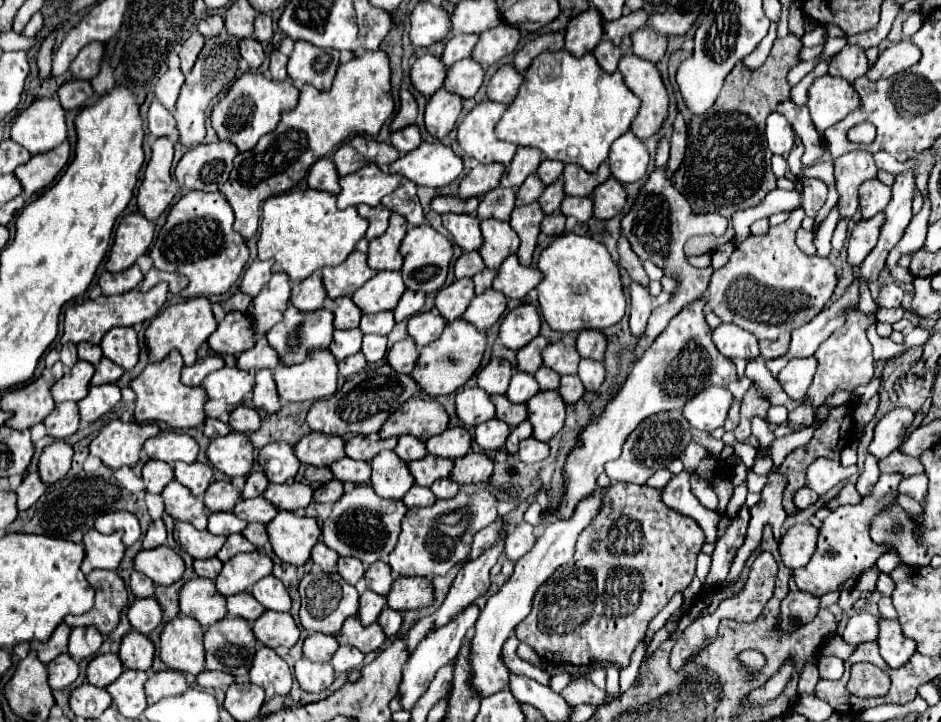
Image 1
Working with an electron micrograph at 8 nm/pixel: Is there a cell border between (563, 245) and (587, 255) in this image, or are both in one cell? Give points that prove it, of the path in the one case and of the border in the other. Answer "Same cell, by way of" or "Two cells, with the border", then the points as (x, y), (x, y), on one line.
Same cell, by way of (563, 249)

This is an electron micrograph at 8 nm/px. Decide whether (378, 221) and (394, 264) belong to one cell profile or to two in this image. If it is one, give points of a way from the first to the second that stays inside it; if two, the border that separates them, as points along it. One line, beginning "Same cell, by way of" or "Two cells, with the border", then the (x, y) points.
Two cells, with the border (370, 243), (372, 240), (379, 238), (380, 236), (382, 236), (382, 234), (384, 234), (384, 232), (386, 232), (389, 226), (390, 216), (393, 213)

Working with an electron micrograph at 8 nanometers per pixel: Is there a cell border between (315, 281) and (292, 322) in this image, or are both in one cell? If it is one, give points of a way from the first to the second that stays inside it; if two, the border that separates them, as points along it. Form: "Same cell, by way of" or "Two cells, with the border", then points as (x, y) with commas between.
Two cells, with the border (289, 303), (293, 304), (296, 308), (298, 308), (298, 310), (301, 311), (319, 310), (321, 307), (326, 305)

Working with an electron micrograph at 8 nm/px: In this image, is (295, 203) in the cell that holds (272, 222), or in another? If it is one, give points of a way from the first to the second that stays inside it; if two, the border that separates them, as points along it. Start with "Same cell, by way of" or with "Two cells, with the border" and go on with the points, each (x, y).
Same cell, by way of (282, 211)

